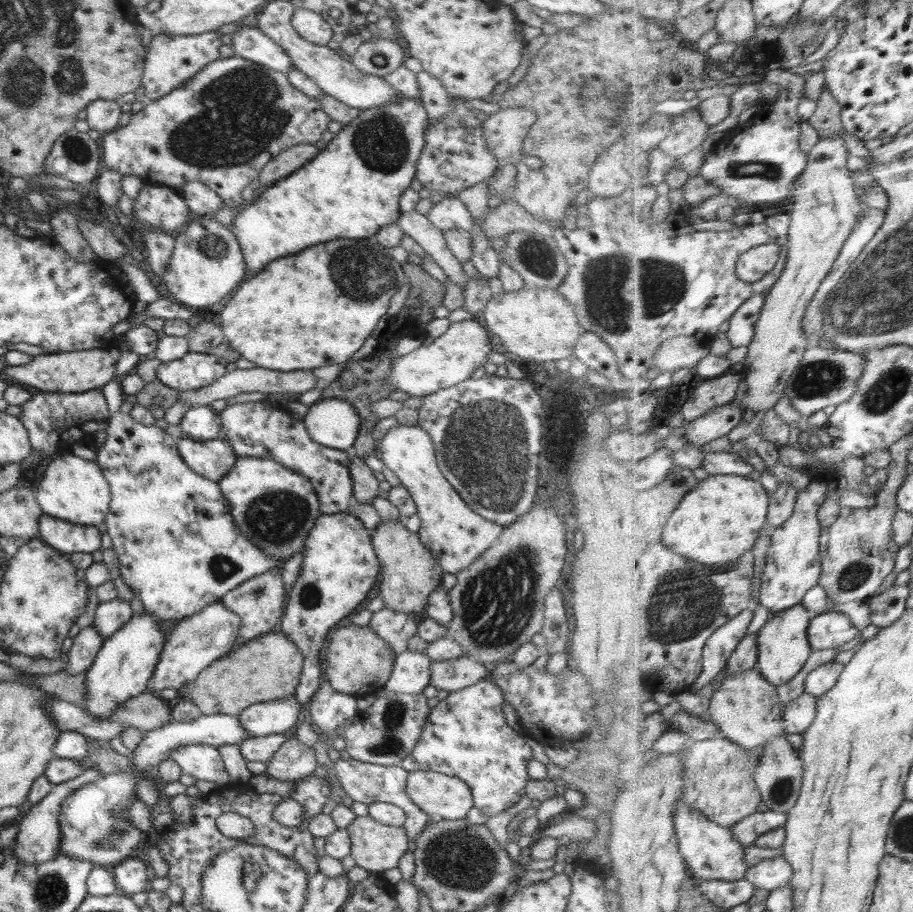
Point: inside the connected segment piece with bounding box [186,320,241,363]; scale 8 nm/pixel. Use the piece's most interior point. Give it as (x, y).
(206, 337)

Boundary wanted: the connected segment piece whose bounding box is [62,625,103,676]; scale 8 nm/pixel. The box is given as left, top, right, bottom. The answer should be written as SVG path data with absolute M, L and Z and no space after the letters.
M92 625L84 628L84 630L75 630L73 639L74 644L67 654L67 667L62 671L68 676L85 674L92 666L92 662L94 662L94 658L103 644L102 636Z

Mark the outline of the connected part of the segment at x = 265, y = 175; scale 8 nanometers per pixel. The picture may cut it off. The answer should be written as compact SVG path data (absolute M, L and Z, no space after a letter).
M297 144L280 152L275 160L268 162L260 172L259 181L263 187L272 186L280 179L286 178L292 172L303 168L311 162L318 154L319 150L313 144Z

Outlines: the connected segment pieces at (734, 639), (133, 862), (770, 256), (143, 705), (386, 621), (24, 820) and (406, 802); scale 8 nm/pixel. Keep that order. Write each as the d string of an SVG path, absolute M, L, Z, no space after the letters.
M752 611L744 612L743 615L720 628L715 636L712 636L704 652L704 673L696 682L695 687L691 689L693 693L700 693L702 688L706 688L714 681L716 676L729 664L729 660L738 646L748 636L748 630L754 620L754 613Z
M139 857L126 858L111 867L115 876L116 885L120 893L130 896L135 893L146 891L148 875L146 865Z
M776 243L765 244L743 254L739 260L739 276L748 283L763 280L774 271L781 256L781 246Z
M143 691L139 695L125 700L121 707L113 708L111 719L123 725L139 728L140 730L150 731L154 728L160 728L171 721L171 703L162 699L153 691Z
M385 607L372 613L368 628L372 628L394 650L394 656L398 656L406 652L408 641L417 634L418 620L406 612L394 612Z
M86 765L86 770L80 776L53 785L50 792L38 804L34 804L28 813L18 819L17 827L19 831L12 846L21 863L27 865L40 864L52 859L59 852L61 830L58 817L61 816L64 799L67 799L76 789L82 788L83 784L90 784L98 780L101 775L97 768Z
M338 759L334 762L334 772L336 778L340 781L344 792L356 802L370 803L388 803L399 806L406 815L405 828L408 838L412 838L412 844L415 844L416 838L425 829L427 824L434 821L429 814L422 812L406 794L407 770L400 765L382 766L381 764L372 764L369 762L360 762L354 759Z

